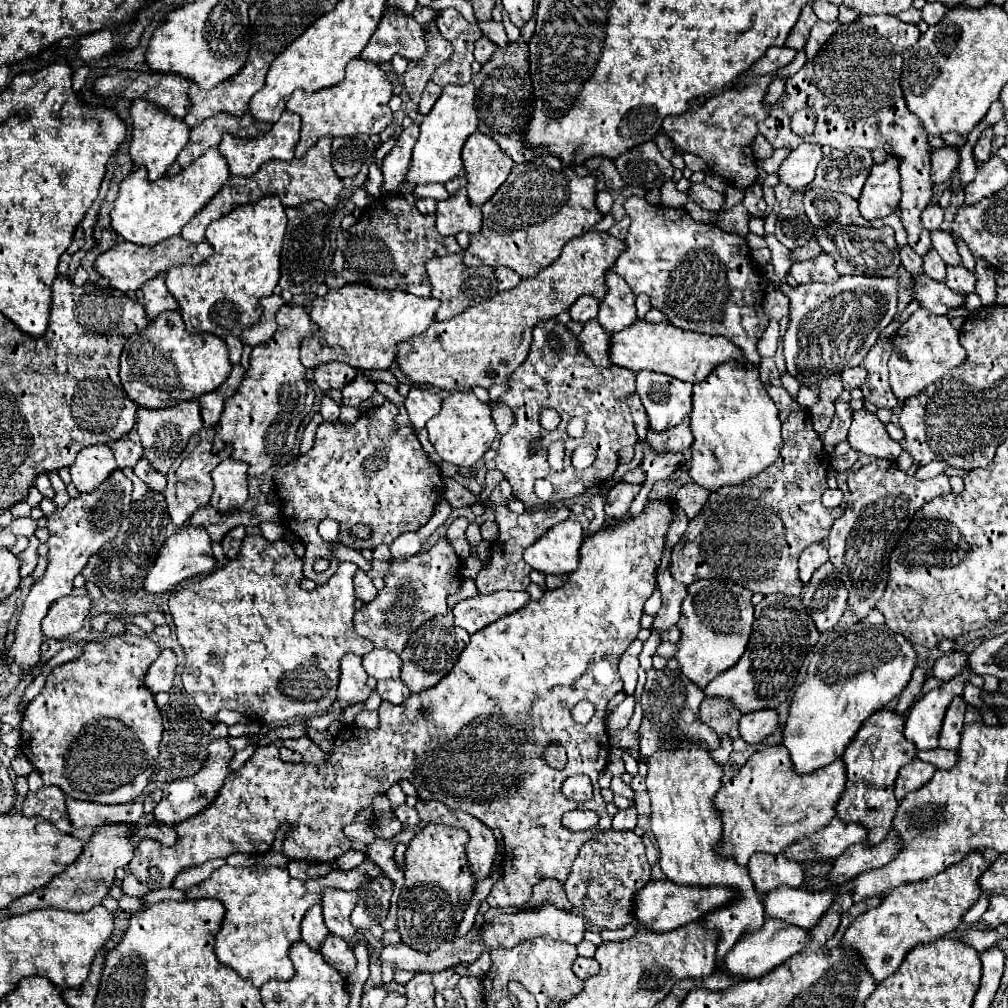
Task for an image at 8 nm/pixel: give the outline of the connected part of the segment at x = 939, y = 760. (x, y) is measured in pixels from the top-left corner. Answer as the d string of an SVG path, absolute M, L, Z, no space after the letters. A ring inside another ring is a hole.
M936 748L936 750L930 750L930 752L918 752L916 758L920 760L926 760L928 764L934 764L936 768L952 768L956 762L958 762L958 754L956 752L950 752L950 750L942 750L942 748Z

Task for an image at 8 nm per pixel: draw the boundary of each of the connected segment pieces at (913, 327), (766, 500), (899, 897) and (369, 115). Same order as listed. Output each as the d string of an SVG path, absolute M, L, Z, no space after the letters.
M924 308L912 312L908 322L892 336L894 348L890 356L890 388L898 402L918 396L926 386L938 380L946 370L958 368L966 360L966 350L958 342L958 330L946 316L926 312Z
M766 384L768 394L772 396L782 422L782 438L784 448L780 450L780 456L772 466L768 466L758 476L746 480L746 484L720 488L718 492L712 492L708 502L704 504L702 512L690 520L684 536L672 550L672 562L670 570L674 580L682 584L692 584L700 578L718 578L728 580L738 586L744 586L752 592L760 594L774 594L774 592L786 592L786 594L800 594L802 582L798 580L798 556L804 548L808 548L814 542L822 542L828 538L828 530L834 524L836 518L844 514L844 510L830 510L824 508L820 502L822 494L828 490L826 478L830 470L830 456L826 454L820 436L812 428L812 420L808 410L800 408L794 396L790 396L784 388L776 388Z
M970 852L970 856L966 856L962 862L946 868L938 876L914 884L900 884L882 900L878 908L866 910L848 926L842 938L842 946L852 946L854 950L858 950L876 982L888 978L898 970L898 966L914 946L934 942L958 928L962 916L978 900L982 892L978 878L988 868L990 862L982 856L982 852Z
M360 58L350 60L350 64L346 66L346 78L340 84L326 88L322 92L314 92L314 94L306 94L302 90L296 90L290 96L290 100L286 102L286 110L296 112L302 120L300 140L296 144L296 158L302 158L306 154L306 150L312 148L318 142L318 138L322 138L322 136L334 138L334 136L356 136L356 134L380 134L392 122L392 110L388 108L390 98L392 98L392 84L384 76L384 72L376 64L360 60Z

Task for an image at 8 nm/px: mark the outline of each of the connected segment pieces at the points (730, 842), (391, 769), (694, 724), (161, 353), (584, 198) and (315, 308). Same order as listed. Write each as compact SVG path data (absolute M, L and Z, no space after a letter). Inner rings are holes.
M782 746L764 748L752 754L738 774L724 782L714 796L714 806L722 820L722 840L716 844L716 852L734 858L740 866L746 866L754 852L782 854L786 846L812 836L836 816L834 808L844 784L846 768L842 760L808 776L798 776Z
M656 500L650 502L638 518L624 522L620 528L586 536L580 548L580 566L570 574L562 588L546 590L538 602L528 602L526 608L496 620L478 634L472 634L454 668L434 688L412 694L402 706L382 702L378 708L378 728L366 730L354 724L342 726L340 734L334 738L332 756L328 760L324 758L322 748L308 736L278 740L256 748L238 772L226 776L218 798L204 812L176 826L178 842L172 848L154 840L142 840L138 844L136 856L130 862L132 874L152 890L160 890L170 886L174 876L184 868L214 858L228 858L236 852L264 854L274 844L276 828L286 820L292 822L292 830L282 842L282 852L288 858L332 862L352 846L352 840L344 836L342 828L352 824L360 810L370 808L378 794L386 794L394 782L408 780L416 786L420 800L440 800L452 810L474 814L482 824L502 830L506 846L506 858L502 862L504 878L492 886L492 892L486 898L492 908L526 904L540 878L558 878L564 882L582 844L590 840L596 830L610 828L612 824L598 786L598 772L604 770L610 752L608 734L604 732L604 710L608 702L622 692L618 662L640 632L644 602L656 588L654 572L664 552L664 536L670 522L670 502ZM580 700L590 700L596 708L592 722L586 726L576 724L570 714L574 704ZM550 740L558 740L568 752L568 764L560 772L548 768L542 760L542 750ZM282 746L302 754L302 762L284 762L280 758ZM580 772L588 772L588 778L592 778L594 784L592 800L582 803L568 800L560 790L568 776ZM570 810L594 810L600 820L592 830L572 832L562 826L562 816ZM150 868L158 868L162 878L152 880L148 874Z
M650 668L648 678L644 684L642 692L642 726L640 726L640 756L646 760L652 752L658 750L660 744L664 746L676 746L684 740L694 740L694 742L706 742L712 750L720 748L720 738L698 720L698 706L704 700L704 690L698 688L694 682L690 682L686 676L682 676L680 670L676 668Z
M178 310L162 312L142 332L130 336L120 356L120 380L132 402L142 408L166 408L214 392L230 374L228 348L212 334L190 334Z
M550 154L514 164L506 184L482 204L482 232L470 236L470 246L464 250L464 264L490 268L506 266L522 278L538 274L560 256L568 240L588 232L602 220L594 204L594 182L594 176L578 176Z
M350 284L338 290L328 290L324 298L316 298L312 304L310 318L318 324L318 332L312 338L304 338L300 344L300 360L304 368L316 368L320 364L338 360L346 362L358 370L388 370L392 368L398 344L410 340L412 336L422 334L432 322L440 302L436 298L418 298L408 292L388 292L388 290L374 290L364 284Z

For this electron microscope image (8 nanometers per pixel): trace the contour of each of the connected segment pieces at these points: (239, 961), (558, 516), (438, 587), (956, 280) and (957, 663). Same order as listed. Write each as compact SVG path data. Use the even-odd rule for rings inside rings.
M226 864L208 880L192 886L188 898L216 898L224 904L226 916L216 936L216 956L260 988L268 980L290 980L294 976L288 948L300 940L302 916L320 902L322 894L306 892L304 880L292 878L286 868L232 868Z
M490 500L486 502L486 508L492 508L499 534L497 540L490 546L490 560L476 576L478 594L492 594L498 590L526 590L530 584L528 574L532 568L522 560L524 548L534 544L534 540L538 540L538 536L548 532L552 526L564 522L570 516L570 510L568 508L544 508L544 510L536 510L536 512L528 510L524 514L514 514L508 510L508 506L500 504L500 502L490 502Z
M446 538L438 540L430 552L416 554L402 562L390 564L390 576L386 578L386 588L378 592L376 600L364 604L354 614L354 630L368 638L376 648L388 648L396 654L406 646L408 636L426 620L436 614L446 614L446 596L456 592L462 584L460 560L454 554Z
M958 264L958 266L946 266L946 286L952 288L954 292L960 292L960 294L970 294L974 292L974 274L968 272L964 268L964 264Z
M962 650L952 652L952 656L942 656L934 664L934 676L948 682L948 680L952 680L956 674L960 674L964 670L964 666L968 664L966 660L968 660L968 654L962 652Z

